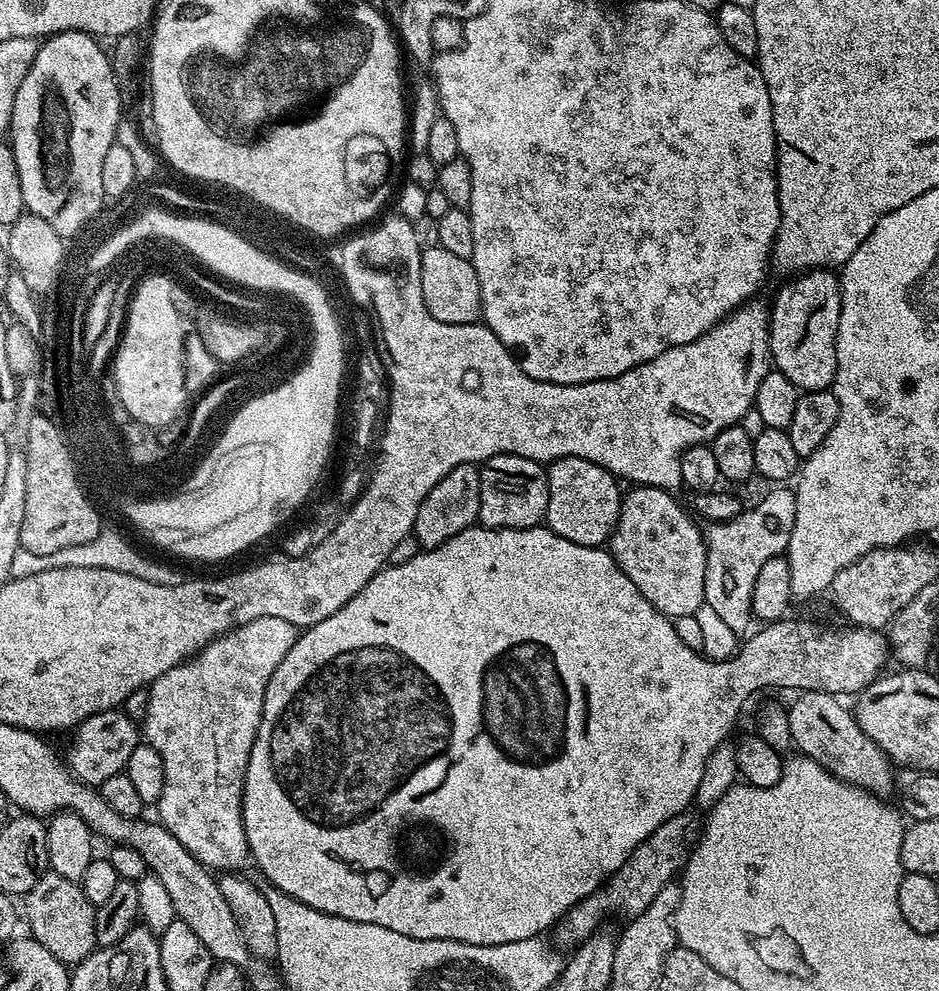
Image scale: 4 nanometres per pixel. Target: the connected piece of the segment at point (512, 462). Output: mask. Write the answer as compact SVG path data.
M501 452L483 461L480 468L480 519L485 528L534 528L545 523L548 514L548 473L539 460L527 460Z

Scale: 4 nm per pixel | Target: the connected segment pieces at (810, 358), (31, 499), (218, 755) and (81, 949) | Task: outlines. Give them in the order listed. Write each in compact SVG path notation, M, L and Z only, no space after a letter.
M808 270L797 275L793 284L788 284L776 296L776 301L770 304L770 323L768 326L768 348L772 352L771 363L775 371L786 374L794 386L806 392L823 392L831 389L832 380L836 377L836 335L838 334L838 322L840 321L840 282L837 273L832 270Z
M47 415L32 416L28 420L28 433L24 436L24 449L22 449L22 455L26 460L26 514L22 518L20 547L34 550L34 554L39 556L85 544L102 531L96 526L96 516L93 515L92 508L85 504L76 480L73 480L72 466L68 462L67 452L64 452L57 433L57 429L53 427Z
M273 616L254 618L254 622L246 622L233 628L230 632L225 632L224 635L216 637L206 647L200 649L195 656L190 656L182 663L166 670L166 674L162 674L157 680L153 680L148 688L148 705L145 707L145 714L142 719L142 736L150 746L154 746L154 750L158 750L158 754L162 754L162 766L166 766L166 786L162 786L162 794L158 801L158 809L160 808L158 820L174 838L178 838L178 842L194 858L200 860L209 870L217 870L216 868L236 870L239 869L236 867L244 859L246 861L249 859L248 839L244 829L244 779L248 769L248 759L260 729L260 719L264 713L264 695L268 689L268 683L274 674L274 670L278 670L282 658L286 658L286 654L290 654L297 635L297 628L290 622L286 622L286 618L274 618Z
M49 870L40 876L24 900L31 937L46 946L66 966L80 964L97 949L97 907L86 898L83 887L77 881Z

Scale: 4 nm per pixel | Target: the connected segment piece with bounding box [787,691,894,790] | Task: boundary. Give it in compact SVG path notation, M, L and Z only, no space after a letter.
M801 691L800 696L787 709L788 728L791 743L800 747L799 751L809 760L816 760L827 767L832 775L848 784L857 784L869 790L893 787L893 765L883 750L866 738L864 731L858 726L855 715L839 704L837 697L831 692Z

